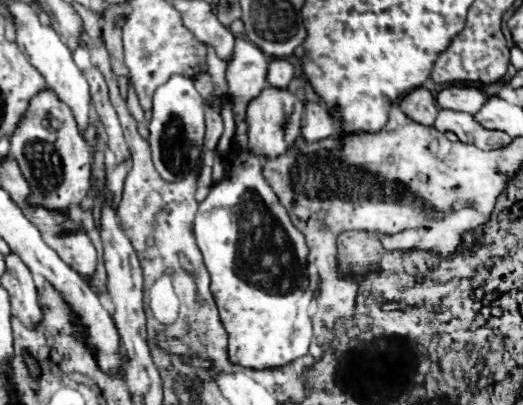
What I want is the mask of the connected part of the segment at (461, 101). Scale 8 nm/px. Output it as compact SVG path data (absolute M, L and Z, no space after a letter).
M450 85L438 93L436 101L440 109L464 111L474 115L488 101L488 95L482 89L472 85Z

